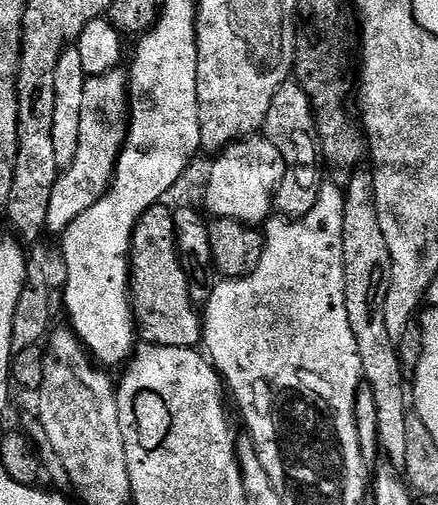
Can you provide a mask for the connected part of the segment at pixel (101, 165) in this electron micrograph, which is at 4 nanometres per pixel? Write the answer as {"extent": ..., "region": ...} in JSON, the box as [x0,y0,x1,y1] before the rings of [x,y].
{"extent":[45,70,128,234],"region":[[[115,70],[105,72],[99,76],[91,76],[84,86],[84,99],[80,102],[80,140],[76,142],[76,156],[72,162],[65,165],[58,181],[52,186],[52,194],[48,202],[48,218],[45,231],[61,234],[66,231],[73,220],[88,206],[92,206],[110,187],[114,173],[118,166],[118,156],[122,152],[122,145],[126,142],[128,127],[128,76],[125,71]]]}

